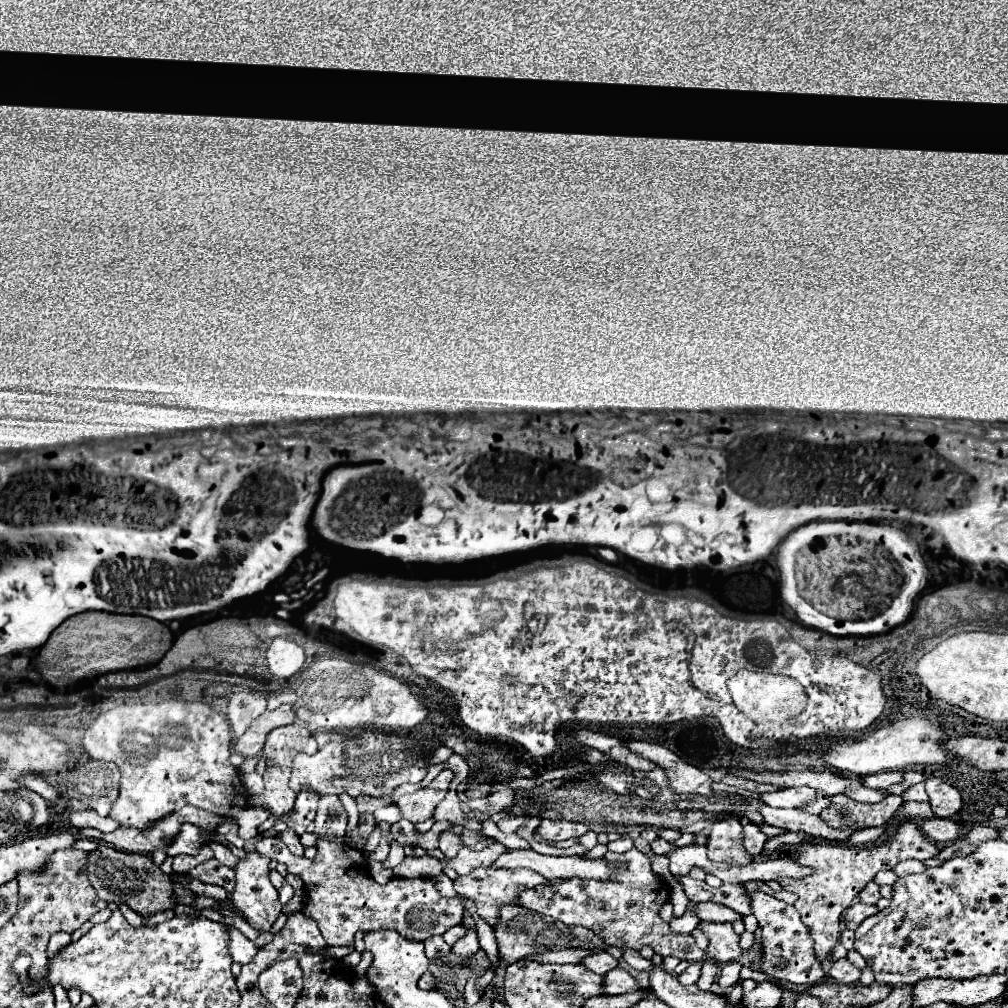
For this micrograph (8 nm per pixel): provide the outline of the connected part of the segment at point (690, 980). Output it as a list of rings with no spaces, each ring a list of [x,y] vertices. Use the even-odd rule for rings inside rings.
[[[690,964],[682,974],[678,974],[678,982],[682,986],[690,986],[690,984],[696,984],[700,976],[700,964]]]

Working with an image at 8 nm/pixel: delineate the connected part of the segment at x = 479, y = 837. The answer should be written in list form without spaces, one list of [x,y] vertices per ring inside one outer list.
[[[464,830],[464,832],[462,832],[462,840],[464,840],[464,844],[470,846],[472,850],[482,850],[482,848],[486,848],[486,846],[490,846],[490,844],[496,842],[494,838],[488,838],[488,836],[484,836],[484,834],[480,834],[480,832],[472,832],[472,830]]]

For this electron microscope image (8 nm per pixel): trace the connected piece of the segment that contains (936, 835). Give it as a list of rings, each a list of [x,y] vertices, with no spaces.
[[[920,818],[920,830],[938,844],[950,844],[958,838],[958,818]]]

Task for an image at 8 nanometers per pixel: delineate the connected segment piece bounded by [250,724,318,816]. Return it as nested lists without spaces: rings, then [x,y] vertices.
[[[288,724],[288,726],[274,728],[268,734],[266,744],[262,748],[262,756],[266,758],[266,772],[262,776],[264,778],[264,792],[258,796],[251,796],[250,800],[257,805],[266,806],[272,816],[281,816],[290,812],[294,808],[294,800],[296,800],[294,790],[288,786],[290,772],[292,772],[292,760],[294,760],[296,752],[308,752],[308,750],[318,750],[318,744],[316,744],[310,730],[302,728],[300,724]]]

